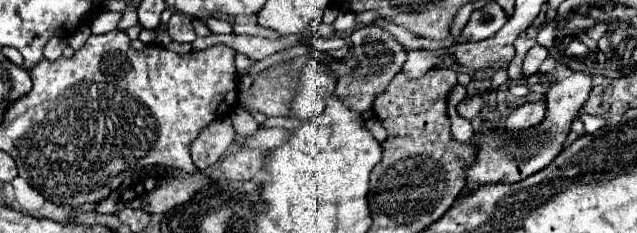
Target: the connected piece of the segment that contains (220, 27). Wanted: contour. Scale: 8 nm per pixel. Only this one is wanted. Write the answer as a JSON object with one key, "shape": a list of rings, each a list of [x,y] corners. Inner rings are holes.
{"shape":[[[209,17],[207,21],[207,27],[213,31],[213,33],[231,33],[233,25],[229,21],[223,21],[223,19],[215,19],[215,17]]]}

